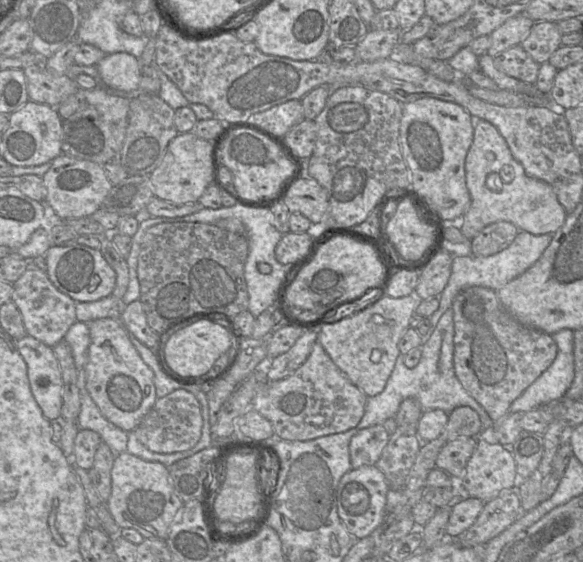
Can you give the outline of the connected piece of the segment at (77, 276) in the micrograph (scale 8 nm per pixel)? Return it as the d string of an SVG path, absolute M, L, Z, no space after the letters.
M76 243L75 245L50 246L45 255L46 272L50 281L62 293L76 302L92 302L112 294L116 273L99 249Z

